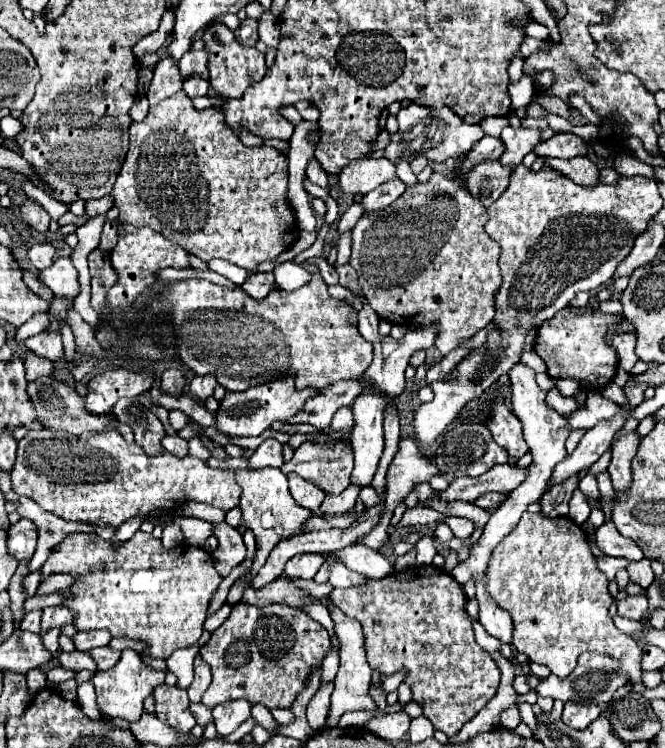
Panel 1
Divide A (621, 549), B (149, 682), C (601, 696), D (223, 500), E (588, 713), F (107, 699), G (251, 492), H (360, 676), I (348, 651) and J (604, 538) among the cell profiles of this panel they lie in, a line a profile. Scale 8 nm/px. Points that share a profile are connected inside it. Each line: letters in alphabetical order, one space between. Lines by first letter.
A J
B F
C
D
E
G
H I

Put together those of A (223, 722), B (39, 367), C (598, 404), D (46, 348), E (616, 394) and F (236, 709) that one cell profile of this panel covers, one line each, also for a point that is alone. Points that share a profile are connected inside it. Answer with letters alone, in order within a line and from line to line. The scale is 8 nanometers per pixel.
A F
B
C
D
E

